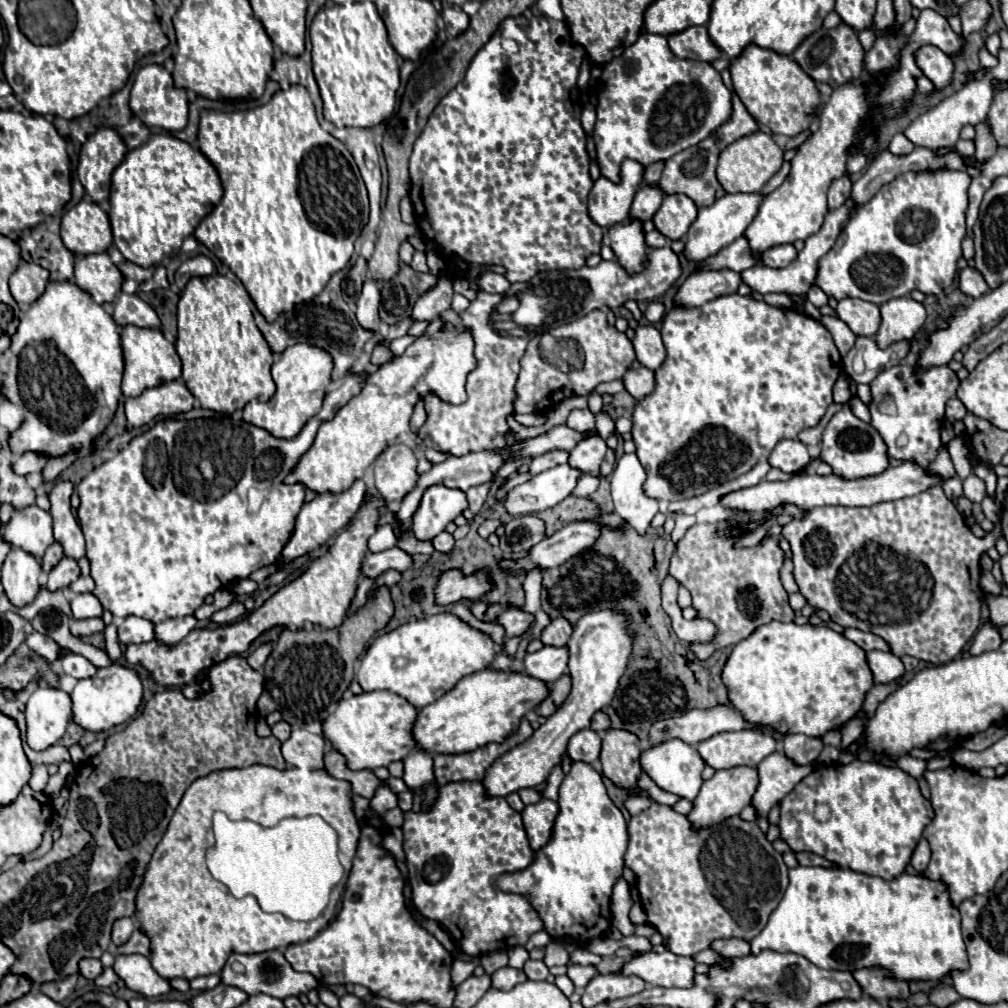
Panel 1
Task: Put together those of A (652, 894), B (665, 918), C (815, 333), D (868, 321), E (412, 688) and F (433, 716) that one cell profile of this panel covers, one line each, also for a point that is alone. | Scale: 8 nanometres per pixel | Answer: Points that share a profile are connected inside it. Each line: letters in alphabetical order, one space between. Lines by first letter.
A B
C
D
E
F

